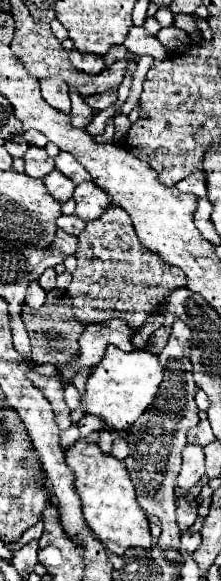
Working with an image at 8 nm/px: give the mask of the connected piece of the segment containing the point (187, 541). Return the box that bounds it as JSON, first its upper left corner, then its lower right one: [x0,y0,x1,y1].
[179,533,201,555]

